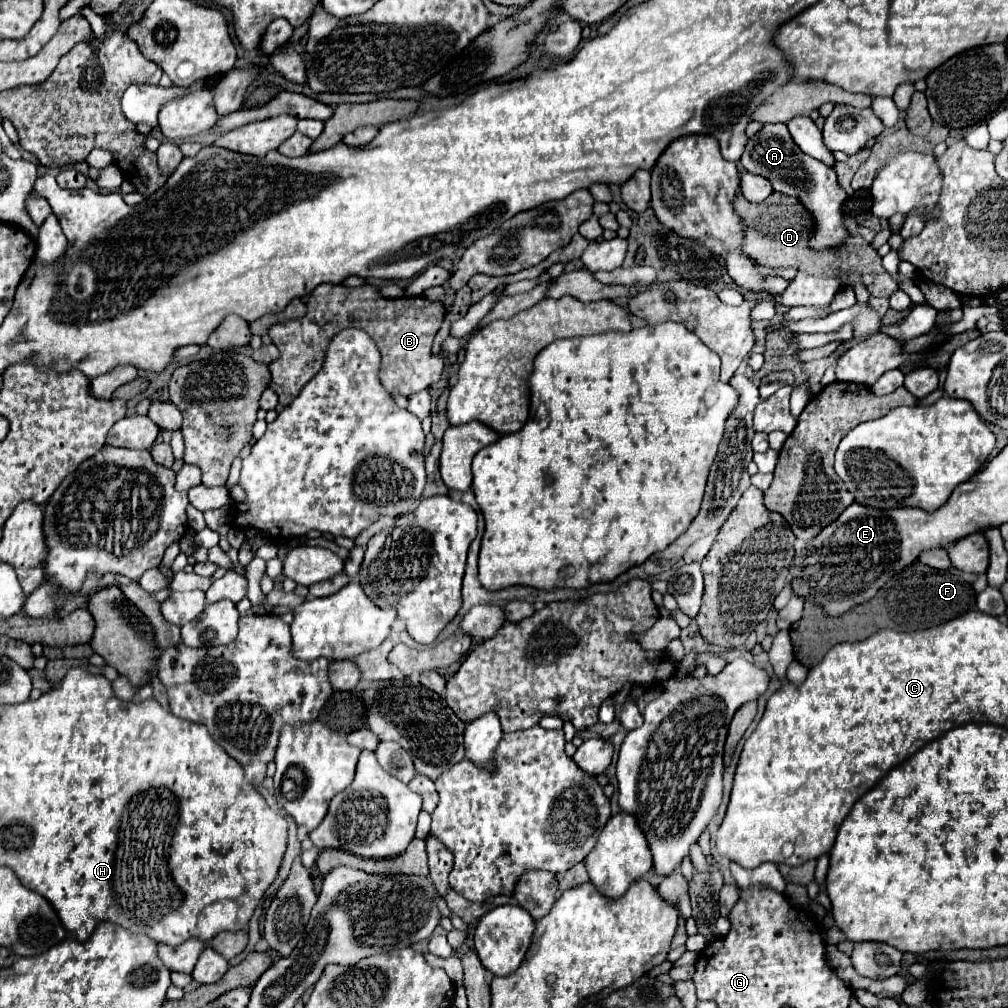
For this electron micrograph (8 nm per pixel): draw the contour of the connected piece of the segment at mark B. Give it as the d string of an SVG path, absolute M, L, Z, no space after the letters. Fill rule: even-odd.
M318 285L306 303L306 317L290 319L286 323L276 323L270 327L268 335L272 343L280 349L280 357L270 363L272 383L270 389L276 391L282 405L288 405L300 389L320 371L324 363L324 353L340 329L360 327L378 345L382 353L380 381L390 395L410 397L432 383L436 383L444 369L442 355L432 355L432 341L436 331L444 321L444 305L440 301L430 301L424 297L400 297L384 299L374 285L344 287L344 285Z

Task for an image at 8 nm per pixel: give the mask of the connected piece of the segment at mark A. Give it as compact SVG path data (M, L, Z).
M766 123L746 145L746 151L740 159L740 165L756 175L766 177L774 191L796 195L810 213L814 213L816 219L816 233L810 245L818 251L836 247L844 243L848 231L844 227L844 215L842 215L842 203L846 199L844 189L836 181L836 173L832 167L824 165L822 161L816 161L814 157L800 151L800 147L792 141L788 127L784 123Z

